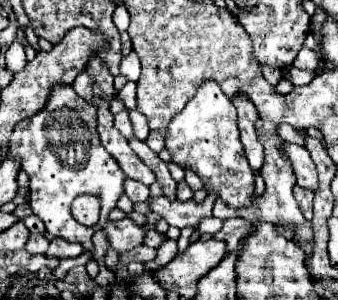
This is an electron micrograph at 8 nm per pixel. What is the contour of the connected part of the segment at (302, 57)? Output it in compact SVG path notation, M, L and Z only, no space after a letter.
M301 48L295 62L293 62L295 68L307 68L307 70L317 70L319 66L319 58L317 58L317 52L315 50L309 50L309 48Z

